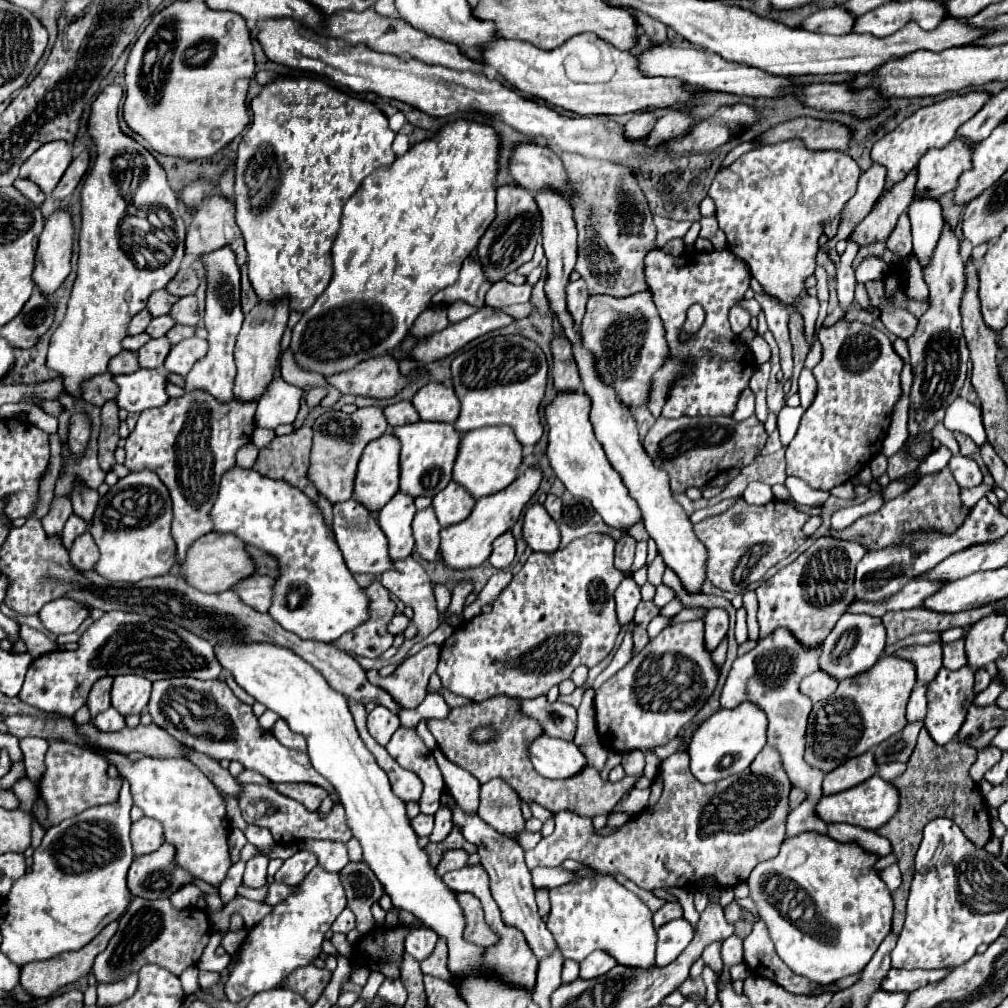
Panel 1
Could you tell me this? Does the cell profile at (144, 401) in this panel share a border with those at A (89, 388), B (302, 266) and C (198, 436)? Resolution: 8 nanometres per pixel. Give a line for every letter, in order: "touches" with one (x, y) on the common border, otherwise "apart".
A: touches (116, 385)
B: apart
C: touches (155, 407)

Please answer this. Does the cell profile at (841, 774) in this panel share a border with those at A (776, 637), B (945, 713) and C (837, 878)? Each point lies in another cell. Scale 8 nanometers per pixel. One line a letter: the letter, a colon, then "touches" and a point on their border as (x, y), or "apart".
A: touches (821, 784)
B: apart
C: apart

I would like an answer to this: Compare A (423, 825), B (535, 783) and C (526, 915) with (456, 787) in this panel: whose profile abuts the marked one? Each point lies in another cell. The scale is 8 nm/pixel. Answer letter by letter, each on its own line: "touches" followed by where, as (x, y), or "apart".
A: apart
B: touches (459, 765)
C: touches (457, 804)

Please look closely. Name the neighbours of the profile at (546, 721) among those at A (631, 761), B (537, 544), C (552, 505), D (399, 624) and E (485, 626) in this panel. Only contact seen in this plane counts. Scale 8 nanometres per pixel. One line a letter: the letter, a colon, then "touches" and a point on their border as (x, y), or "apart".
A: apart
B: apart
C: apart
D: apart
E: touches (532, 697)

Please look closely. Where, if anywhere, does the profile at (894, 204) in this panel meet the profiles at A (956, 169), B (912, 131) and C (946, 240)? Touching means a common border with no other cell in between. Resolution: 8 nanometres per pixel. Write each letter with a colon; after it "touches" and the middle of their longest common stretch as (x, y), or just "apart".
A: touches (915, 183)
B: touches (900, 179)
C: apart

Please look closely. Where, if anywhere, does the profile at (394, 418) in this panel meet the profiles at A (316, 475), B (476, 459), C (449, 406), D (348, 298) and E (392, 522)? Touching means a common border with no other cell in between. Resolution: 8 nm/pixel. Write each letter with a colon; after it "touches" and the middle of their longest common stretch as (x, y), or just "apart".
A: touches (385, 418)
B: apart
C: touches (415, 409)
D: apart
E: apart

